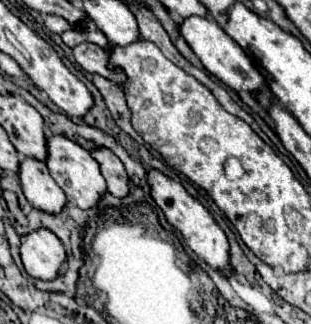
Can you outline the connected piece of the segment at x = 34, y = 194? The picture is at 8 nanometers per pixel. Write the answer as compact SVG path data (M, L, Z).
M25 158L19 164L19 180L23 194L31 202L31 206L49 214L57 214L65 206L67 196L49 176L45 162L35 158Z

